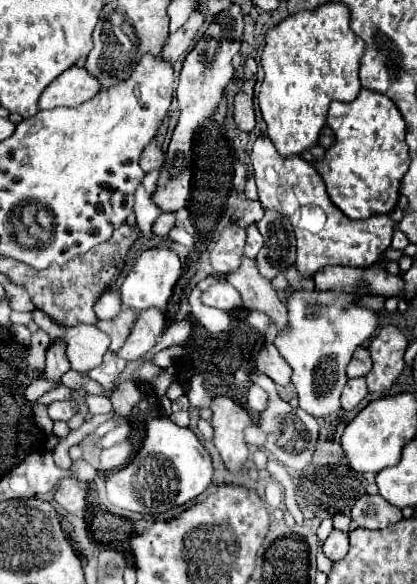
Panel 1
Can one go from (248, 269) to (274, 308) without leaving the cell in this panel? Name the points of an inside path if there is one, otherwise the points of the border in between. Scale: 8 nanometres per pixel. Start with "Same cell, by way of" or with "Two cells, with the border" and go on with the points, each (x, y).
Same cell, by way of (260, 289)

